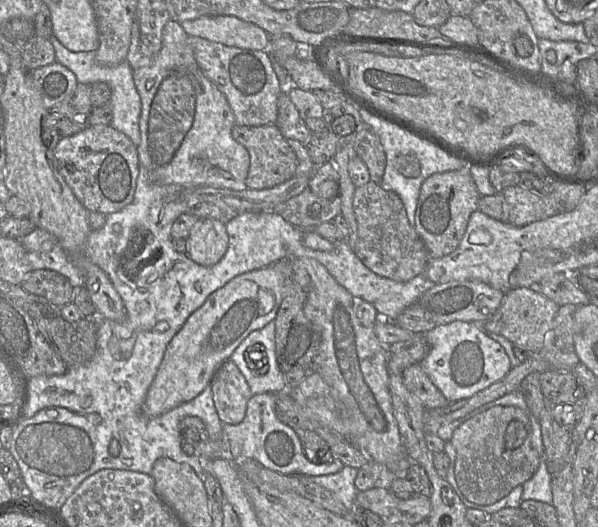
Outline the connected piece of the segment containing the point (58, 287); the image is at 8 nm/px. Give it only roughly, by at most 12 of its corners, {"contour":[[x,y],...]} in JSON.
{"contour":[[32,270],[20,286],[54,307],[73,301],[70,281]]}

